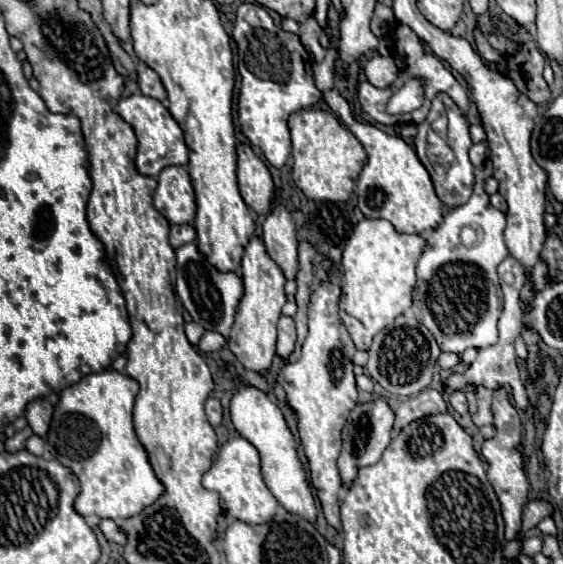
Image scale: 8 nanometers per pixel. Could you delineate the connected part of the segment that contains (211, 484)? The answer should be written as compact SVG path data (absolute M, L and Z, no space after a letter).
M235 437L219 449L213 465L203 473L203 487L209 489L209 491L219 493L225 515L235 517L243 523L259 525L259 523L267 523L275 515L277 501L275 501L275 497L271 495L271 491L267 489L267 485L261 479L259 453L243 437Z

